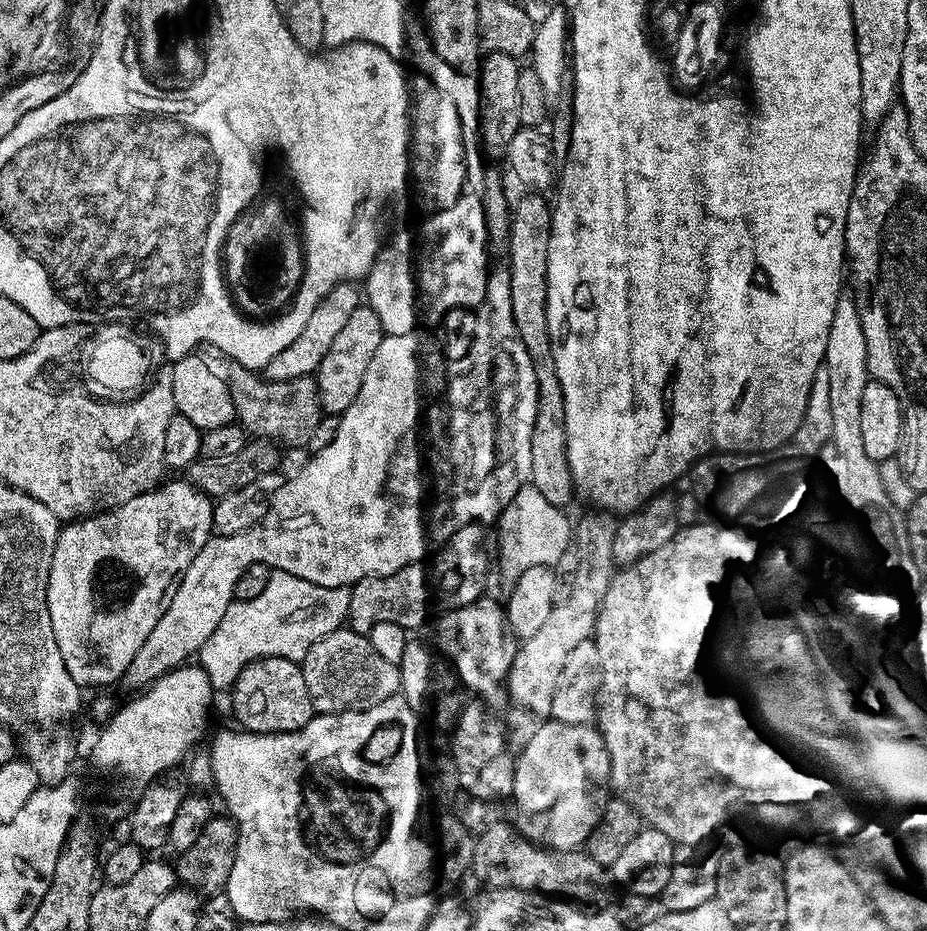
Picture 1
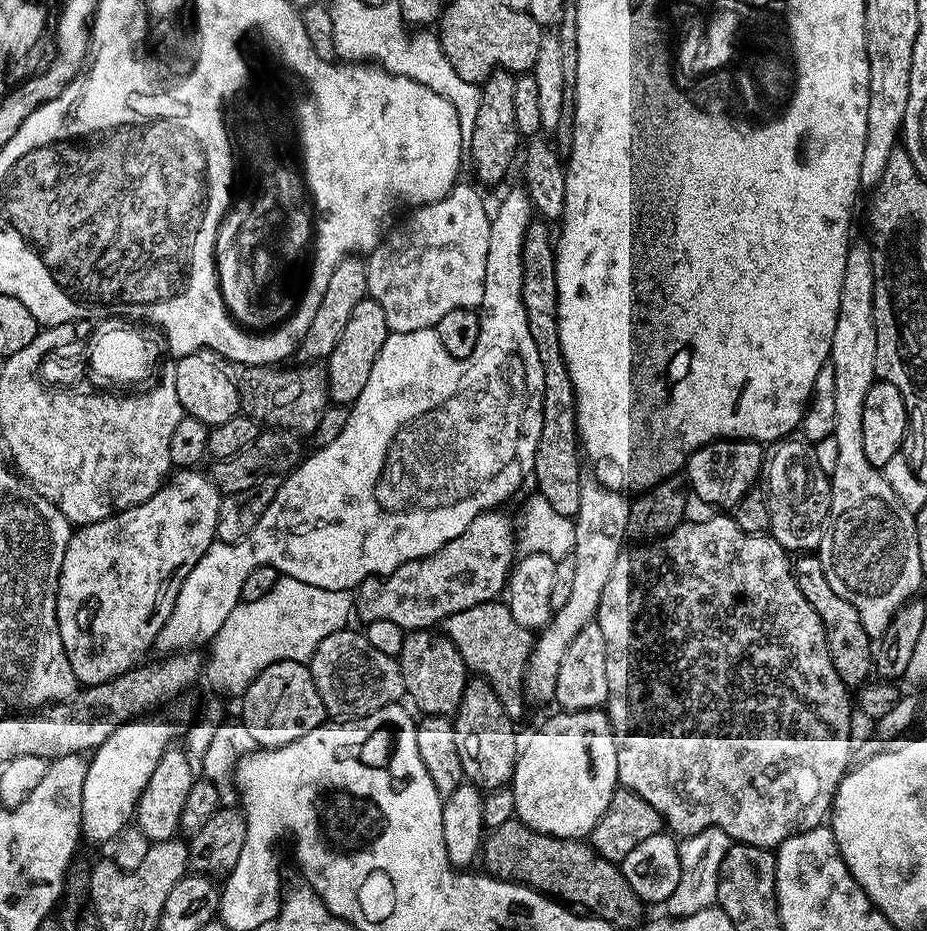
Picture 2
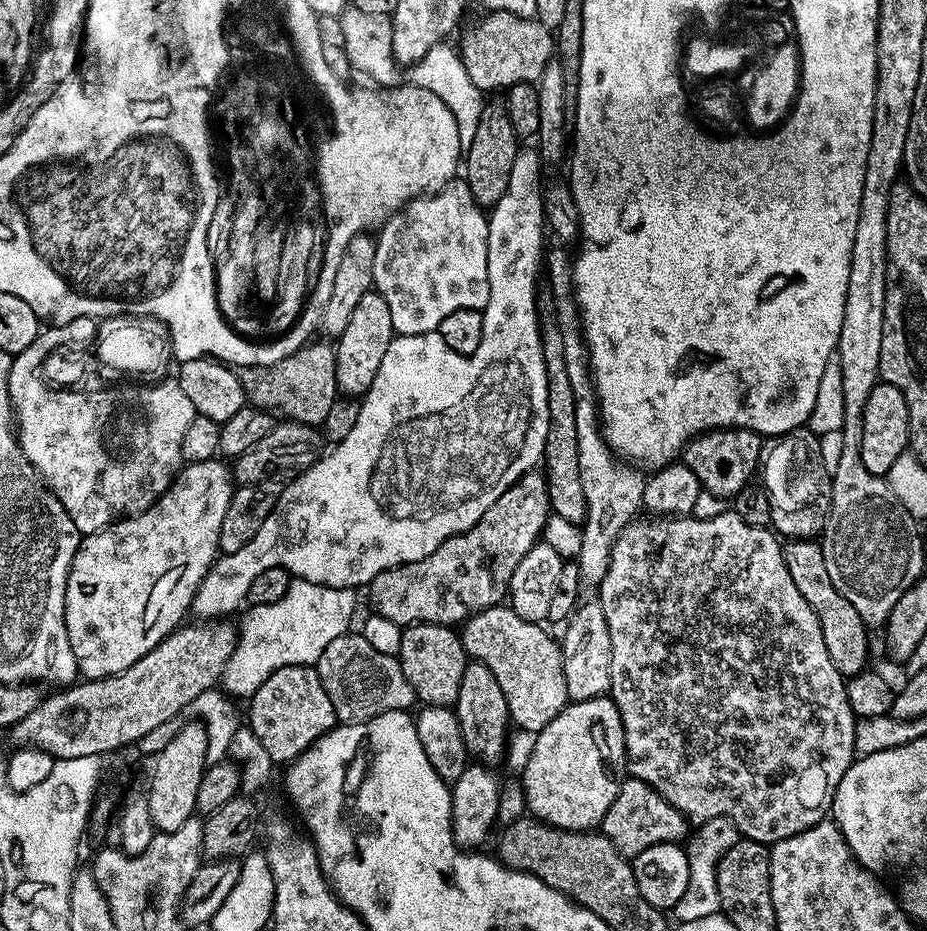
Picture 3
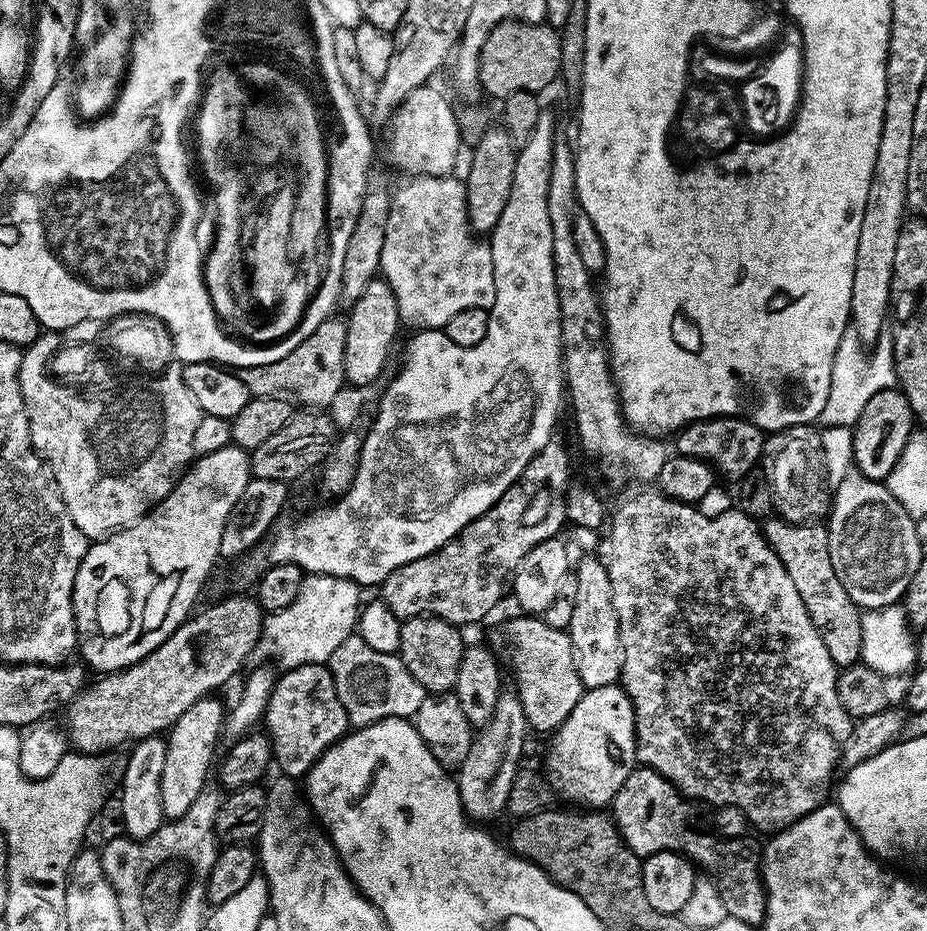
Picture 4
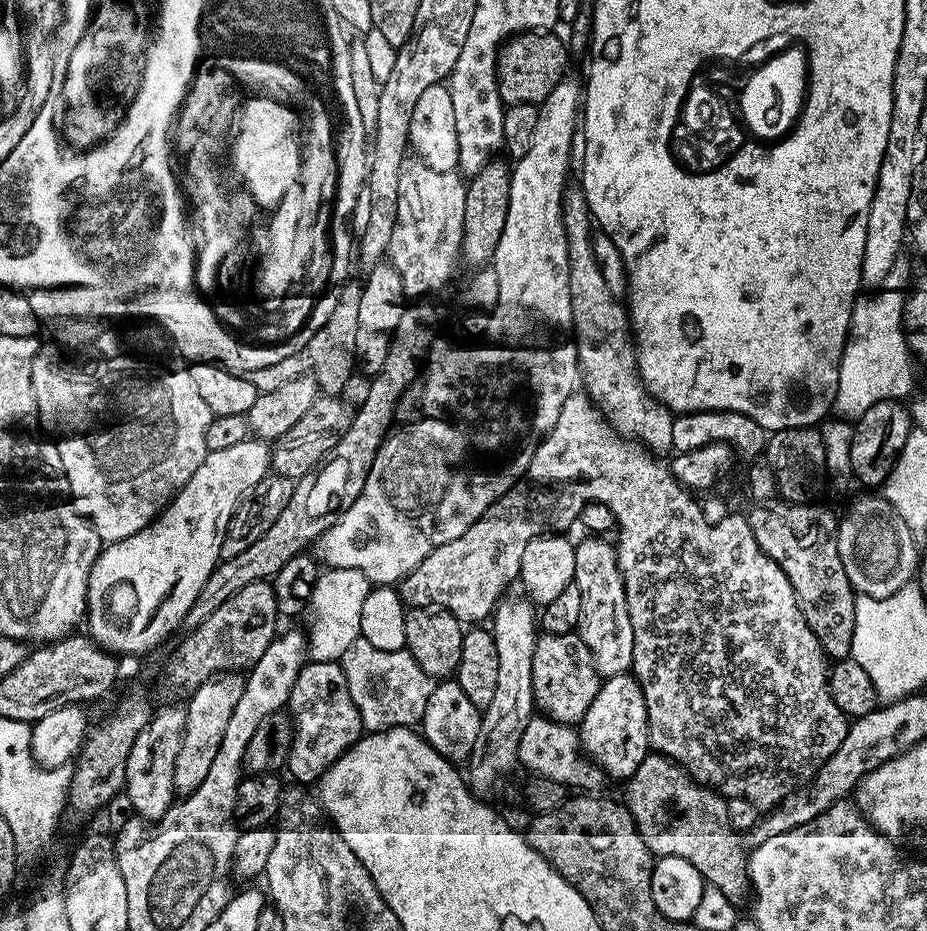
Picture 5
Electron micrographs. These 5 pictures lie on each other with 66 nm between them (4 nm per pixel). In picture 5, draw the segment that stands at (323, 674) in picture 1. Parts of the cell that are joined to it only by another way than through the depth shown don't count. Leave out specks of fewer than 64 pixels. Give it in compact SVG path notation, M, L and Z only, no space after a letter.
M363 638L355 640L346 649L338 661L342 674L346 674L346 687L350 690L350 698L358 708L365 729L368 732L384 732L388 728L407 728L419 725L426 710L426 702L430 702L430 694L434 687L433 677L426 673L414 662L414 658L407 650L378 650Z

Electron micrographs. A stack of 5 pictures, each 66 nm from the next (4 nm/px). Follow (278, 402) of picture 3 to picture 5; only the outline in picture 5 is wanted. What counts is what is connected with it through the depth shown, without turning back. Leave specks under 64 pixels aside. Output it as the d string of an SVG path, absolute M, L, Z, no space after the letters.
M345 282L339 285L340 297L335 300L334 310L330 318L326 318L326 326L314 334L314 338L302 350L290 354L290 358L282 358L282 362L274 362L274 366L262 366L262 370L247 373L247 378L257 393L278 390L278 386L286 386L286 382L294 382L294 378L311 375L316 379L317 389L324 394L340 394L346 380L356 368L356 347L354 334L358 330L358 302L361 285Z

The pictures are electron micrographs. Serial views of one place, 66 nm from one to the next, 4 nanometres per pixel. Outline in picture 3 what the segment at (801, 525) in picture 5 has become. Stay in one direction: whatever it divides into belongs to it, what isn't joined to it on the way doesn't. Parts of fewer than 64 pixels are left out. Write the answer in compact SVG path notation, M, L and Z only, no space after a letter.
M792 540L783 545L786 570L790 570L790 578L794 578L794 586L798 586L798 594L810 602L810 610L820 620L822 638L826 642L826 650L830 654L830 662L840 672L841 676L851 678L865 671L868 664L868 632L869 625L863 618L834 590L834 582L830 582L830 573L826 570L824 545L812 540Z

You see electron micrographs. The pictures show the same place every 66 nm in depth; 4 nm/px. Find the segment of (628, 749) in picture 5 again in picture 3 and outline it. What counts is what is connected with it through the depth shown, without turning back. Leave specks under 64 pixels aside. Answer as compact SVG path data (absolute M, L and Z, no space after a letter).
M611 695L569 702L541 732L535 733L533 740L536 741L532 744L532 753L524 764L524 776L522 775L520 780L527 799L527 811L535 819L560 829L591 831L599 827L610 803L618 796L618 790L621 789L628 771L622 718Z

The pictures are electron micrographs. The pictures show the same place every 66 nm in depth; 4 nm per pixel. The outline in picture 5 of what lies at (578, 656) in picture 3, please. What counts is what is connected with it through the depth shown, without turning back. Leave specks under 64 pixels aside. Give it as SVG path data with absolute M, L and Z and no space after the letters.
M584 538L576 544L574 566L575 584L578 594L582 594L582 614L578 625L578 635L591 650L596 670L607 678L628 672L632 666L634 650L634 628L630 626L630 614L626 606L624 589L625 573L620 567L617 549L607 544L604 538Z

